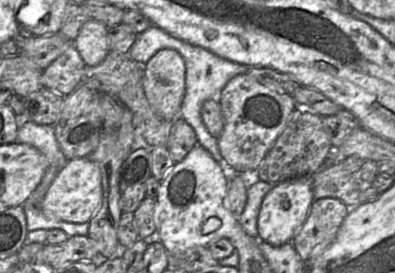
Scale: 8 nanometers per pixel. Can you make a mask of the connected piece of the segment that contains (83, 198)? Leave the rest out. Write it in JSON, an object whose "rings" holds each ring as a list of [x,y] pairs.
{"rings":[[[90,157],[67,161],[55,177],[41,203],[43,214],[52,219],[82,224],[89,222],[102,203],[101,172]]]}

